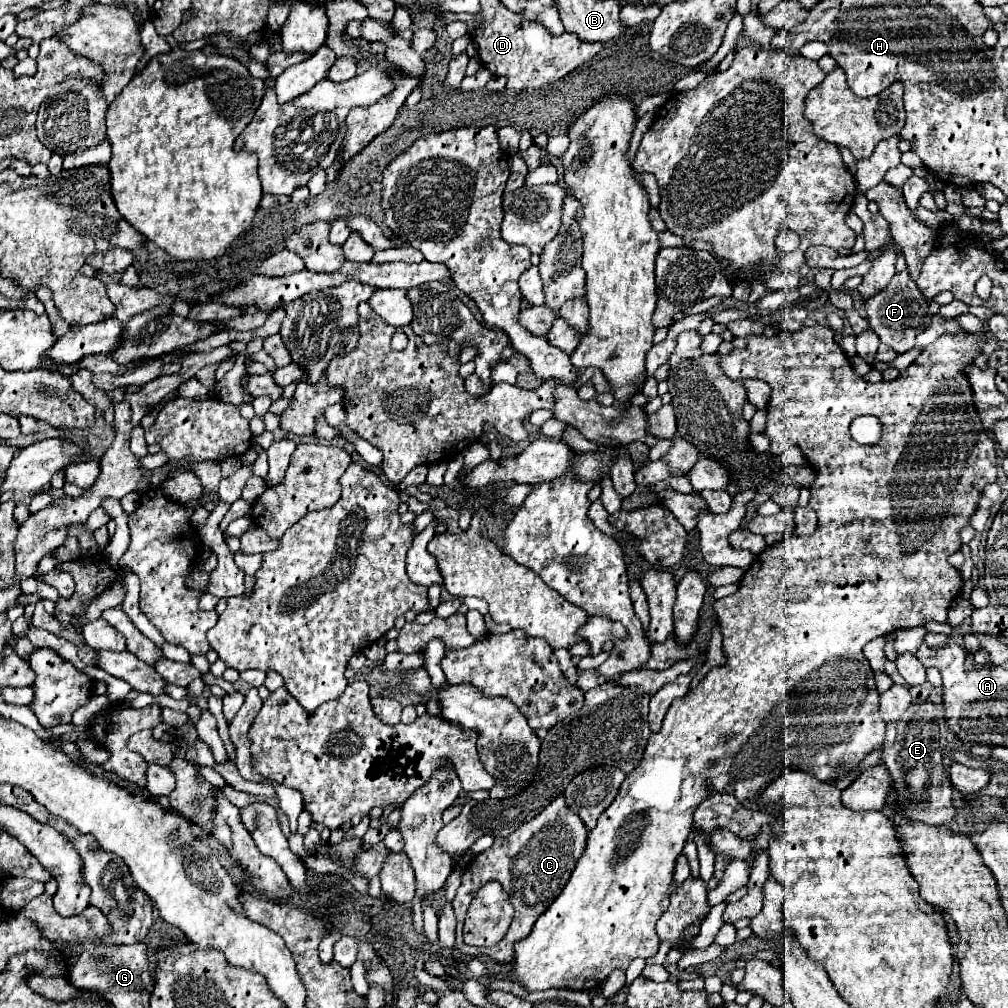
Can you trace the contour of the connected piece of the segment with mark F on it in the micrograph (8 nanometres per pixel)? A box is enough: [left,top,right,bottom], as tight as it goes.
[864,271,932,355]

